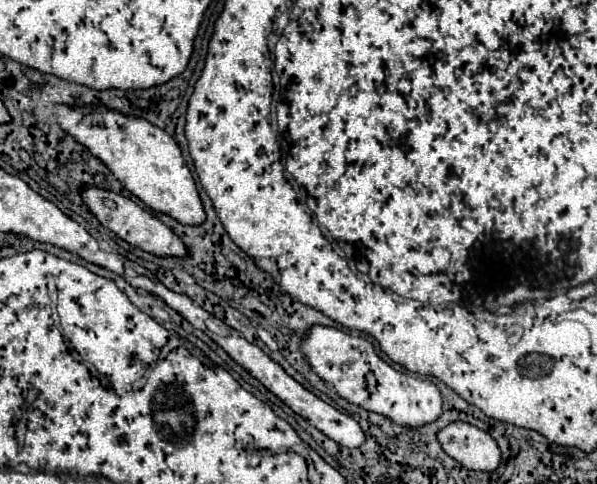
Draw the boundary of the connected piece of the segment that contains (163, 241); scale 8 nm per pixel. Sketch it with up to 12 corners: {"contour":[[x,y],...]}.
{"contour":[[89,187],[91,213],[129,245],[187,257],[185,243],[131,199]]}

